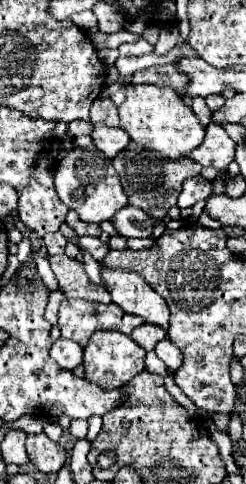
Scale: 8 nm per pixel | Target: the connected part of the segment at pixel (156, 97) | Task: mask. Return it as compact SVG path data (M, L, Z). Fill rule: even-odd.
M128 85L126 87L126 101L118 107L118 113L120 113L120 127L124 127L124 131L132 137L132 141L136 141L138 145L148 145L148 149L152 149L168 159L178 159L180 155L188 155L204 139L204 127L198 121L198 117L194 115L188 101L178 97L178 93L168 87Z

